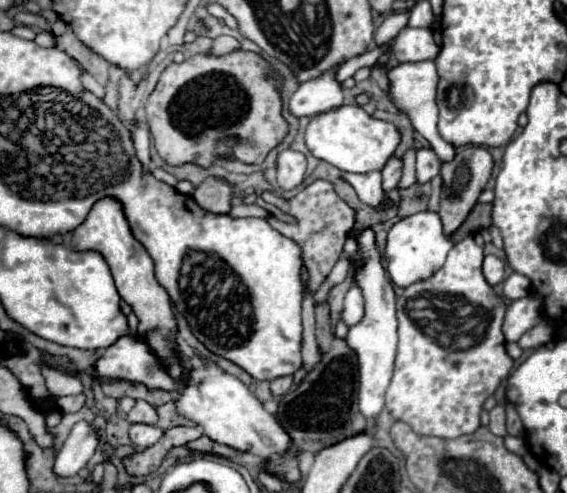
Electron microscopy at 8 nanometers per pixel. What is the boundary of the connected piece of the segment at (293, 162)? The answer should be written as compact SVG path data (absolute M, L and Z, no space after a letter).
M284 149L278 155L278 185L282 189L294 189L302 183L306 171L306 157L298 151Z

